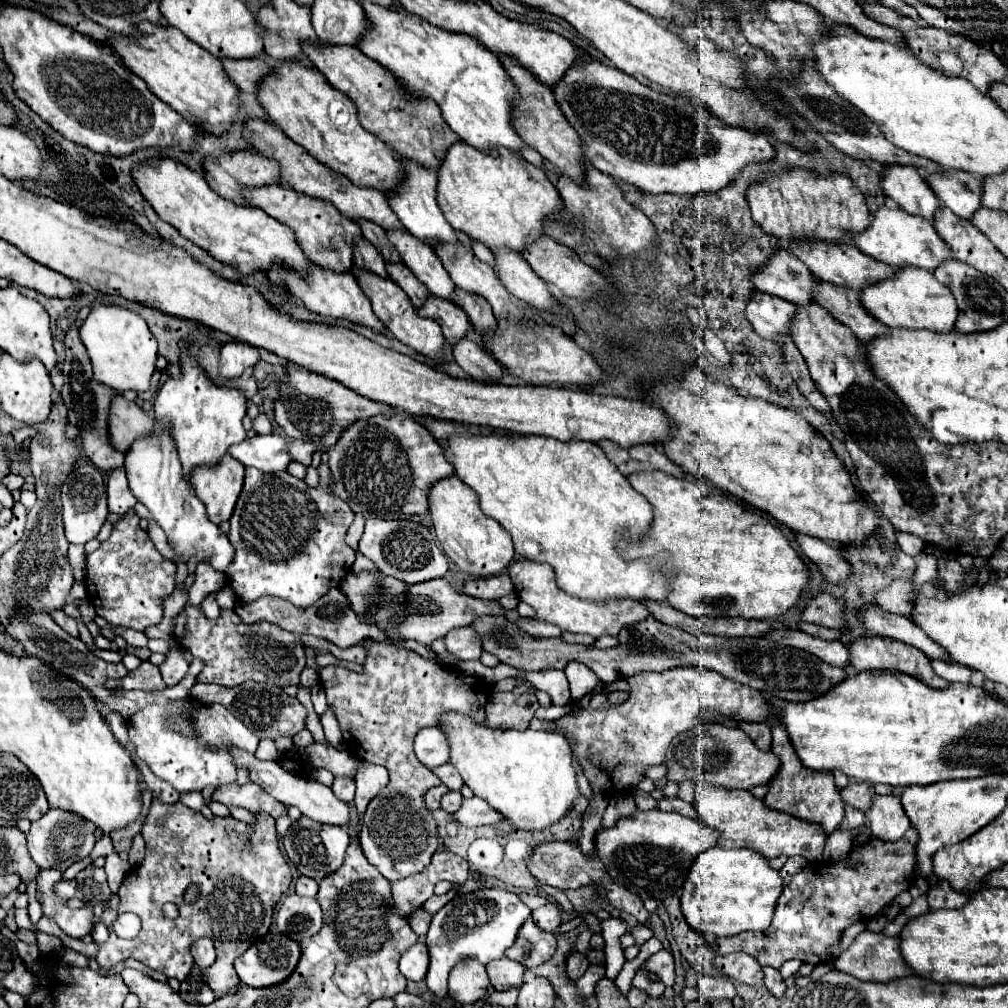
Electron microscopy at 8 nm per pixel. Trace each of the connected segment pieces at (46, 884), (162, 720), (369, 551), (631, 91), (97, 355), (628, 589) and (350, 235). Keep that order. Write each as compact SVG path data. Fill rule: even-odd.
M43 869L37 877L37 887L41 891L43 915L53 919L69 937L85 937L93 931L93 911L89 907L71 909L65 899L55 893L55 883L63 879L59 869Z
M171 701L169 705L151 703L127 719L127 733L137 757L143 759L159 779L171 783L181 795L203 791L207 785L221 787L233 783L237 767L231 749L255 753L259 743L259 737L219 703L199 705L199 709L183 707L181 701ZM175 719L189 721L195 727L195 735L181 735L173 731L171 721Z
M367 519L365 531L359 539L359 551L371 559L383 575L405 581L407 585L443 577L447 573L447 557L435 545L431 531L415 521L385 521L385 519Z
M579 59L579 63L575 63L575 67L565 73L565 79L561 79L557 87L553 87L553 93L561 105L563 115L583 139L589 163L601 173L619 177L625 183L635 185L643 193L717 193L729 183L733 183L739 175L739 169L743 169L745 165L765 163L775 157L775 147L771 145L767 135L725 125L715 115L709 115L705 107L697 107L689 103L689 99L657 93L641 85L635 77L609 65L603 65L595 59Z
M93 303L89 317L79 327L81 341L87 347L93 365L93 377L115 391L147 391L157 361L157 341L147 323L137 313L119 305Z
M457 435L453 439L449 439L447 447L445 447L445 455L447 459L453 463L455 473L459 475L459 479L463 479L463 483L467 483L469 487L473 487L473 491L479 495L481 499L481 507L483 513L497 519L501 523L501 527L513 537L515 543L515 551L529 561L535 563L549 563L555 569L557 575L557 585L567 591L573 597L585 599L585 601L593 601L593 603L607 603L611 599L633 599L633 601L657 601L667 605L667 595L671 591L669 585L669 577L665 573L665 563L669 561L669 553L657 553L651 557L641 557L641 559L625 559L623 553L617 549L619 541L629 541L629 543L637 543L637 541L645 541L649 537L651 525L653 525L653 507L647 501L645 495L637 493L631 483L627 481L625 475L619 473L619 469L605 457L605 453L595 445L595 443L557 443L557 439L541 439L541 437L513 437L513 439L505 439L505 435L475 435L475 437L465 437L465 435Z
M281 185L249 189L245 191L245 197L249 197L249 203L253 203L253 207L263 209L273 219L289 225L295 231L297 243L315 265L323 269L331 269L335 273L351 271L353 247L355 247L355 241L363 235L361 235L359 225L345 219L335 207L331 207L329 203L321 203L319 199L313 199L305 193L297 193L289 187L281 187Z

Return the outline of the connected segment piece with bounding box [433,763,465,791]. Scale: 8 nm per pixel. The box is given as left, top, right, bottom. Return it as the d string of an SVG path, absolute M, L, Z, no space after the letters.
M451 763L433 769L433 773L441 779L441 783L443 783L445 787L449 787L449 789L453 789L453 791L461 791L463 785L465 785L463 779L461 779L461 775L459 775L459 771L457 771Z

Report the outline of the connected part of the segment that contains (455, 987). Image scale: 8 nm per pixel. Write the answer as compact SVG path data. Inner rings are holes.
M475 959L457 963L449 975L449 997L459 1003L477 1003L485 999L489 989L489 975L485 965Z

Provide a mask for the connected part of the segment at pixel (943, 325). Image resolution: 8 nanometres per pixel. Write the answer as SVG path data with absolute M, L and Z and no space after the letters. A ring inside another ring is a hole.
M897 271L897 279L885 279L875 287L867 287L861 293L863 307L887 327L905 329L929 329L935 333L949 333L955 329L959 307L949 287L941 285L933 275L925 271Z

